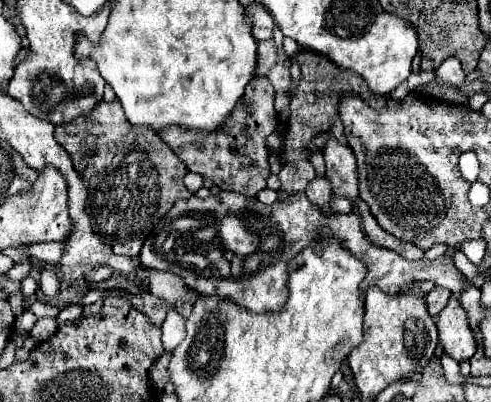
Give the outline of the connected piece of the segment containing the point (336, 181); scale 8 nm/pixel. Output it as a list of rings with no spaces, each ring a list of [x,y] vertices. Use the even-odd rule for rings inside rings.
[[[329,139],[325,149],[325,165],[327,165],[327,179],[331,183],[335,197],[347,197],[349,201],[355,201],[359,197],[357,193],[357,163],[351,147],[341,145],[337,139]]]

